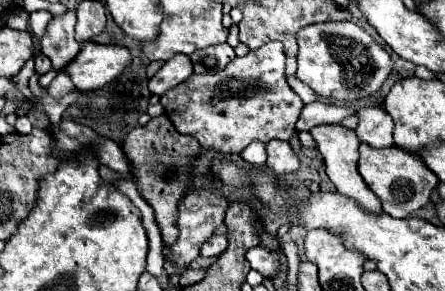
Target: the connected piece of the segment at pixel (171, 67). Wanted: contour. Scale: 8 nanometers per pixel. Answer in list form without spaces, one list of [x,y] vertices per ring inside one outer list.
[[[175,55],[171,61],[163,63],[163,67],[155,73],[155,77],[151,77],[149,91],[153,95],[163,95],[165,91],[183,83],[191,73],[193,73],[193,67],[191,67],[189,57],[187,55]]]

